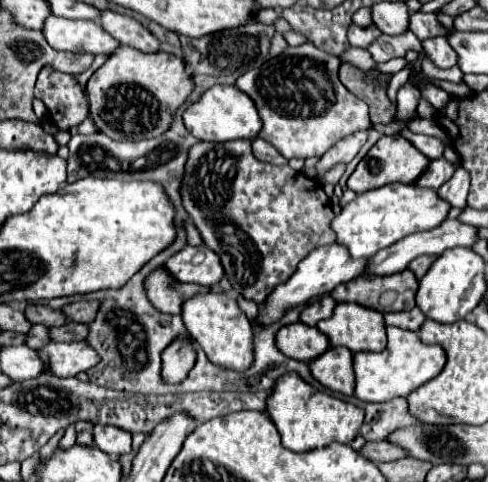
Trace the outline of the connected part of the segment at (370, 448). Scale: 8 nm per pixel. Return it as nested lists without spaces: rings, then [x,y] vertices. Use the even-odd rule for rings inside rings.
[[[381,440],[381,442],[365,442],[365,446],[359,450],[361,456],[365,456],[367,460],[379,464],[379,462],[389,462],[389,460],[397,460],[405,456],[405,450],[401,450],[399,446],[391,446],[389,442]]]

